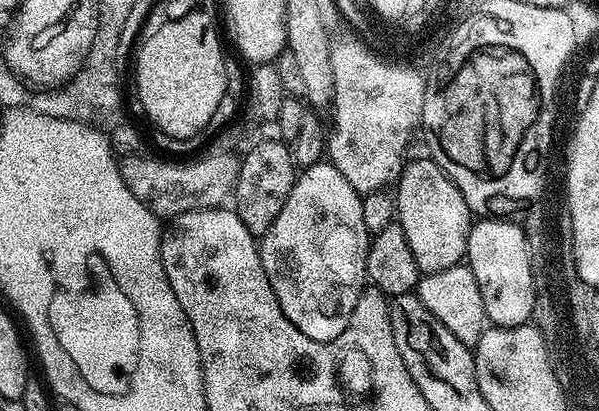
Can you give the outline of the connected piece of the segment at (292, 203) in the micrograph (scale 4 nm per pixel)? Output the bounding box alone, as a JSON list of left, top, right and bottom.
[260,160,371,342]

